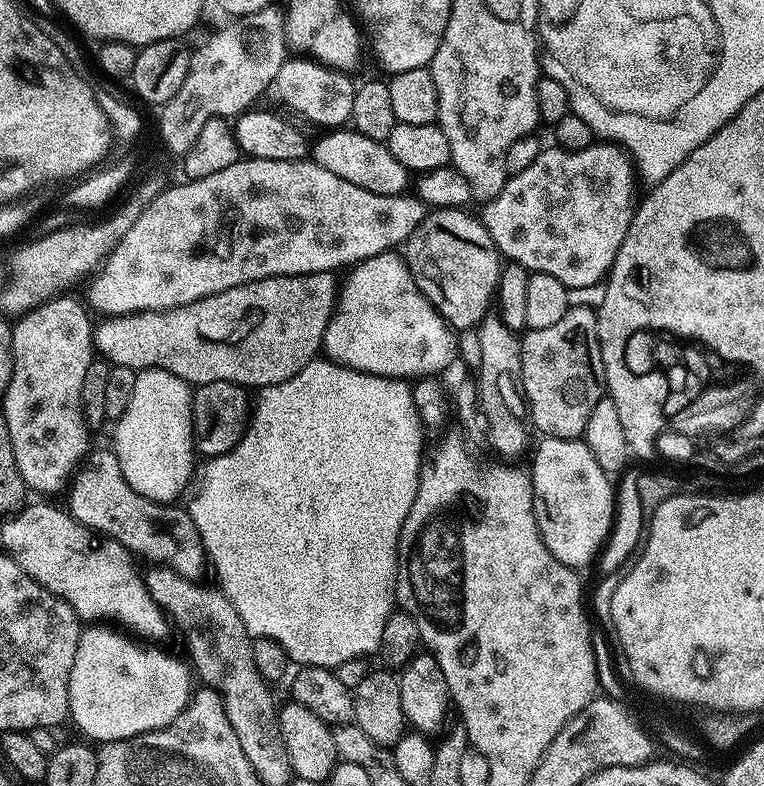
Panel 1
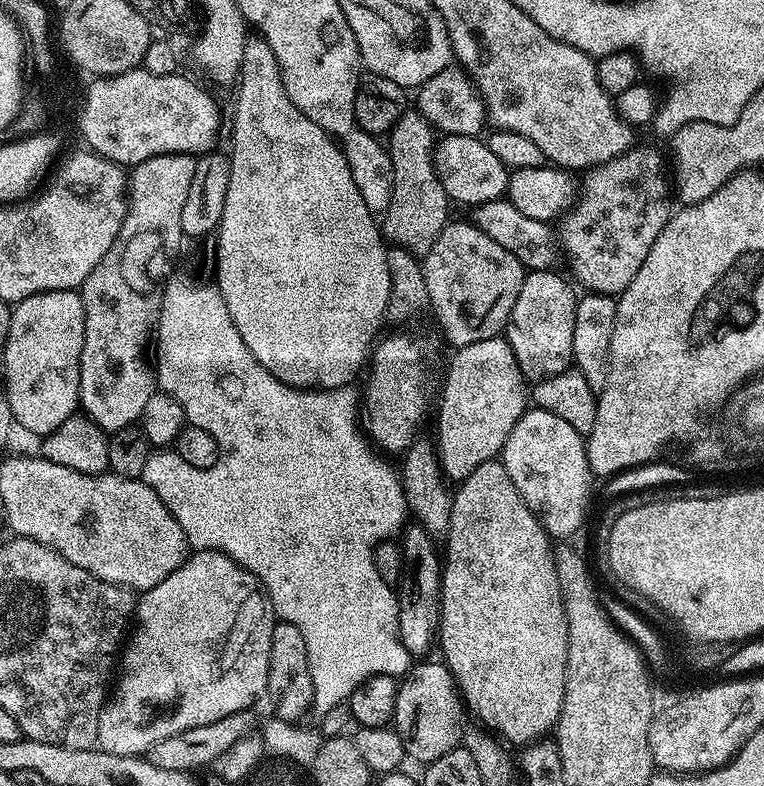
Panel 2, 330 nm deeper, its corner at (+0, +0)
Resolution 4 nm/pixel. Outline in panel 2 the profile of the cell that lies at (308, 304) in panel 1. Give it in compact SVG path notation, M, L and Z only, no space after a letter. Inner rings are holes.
M408 110L392 127L386 140L394 166L394 194L390 206L382 213L382 235L389 245L406 248L417 258L428 253L430 246L438 242L438 234L442 234L450 222L450 201L442 182L436 177L432 136L434 129L428 119L415 110Z

